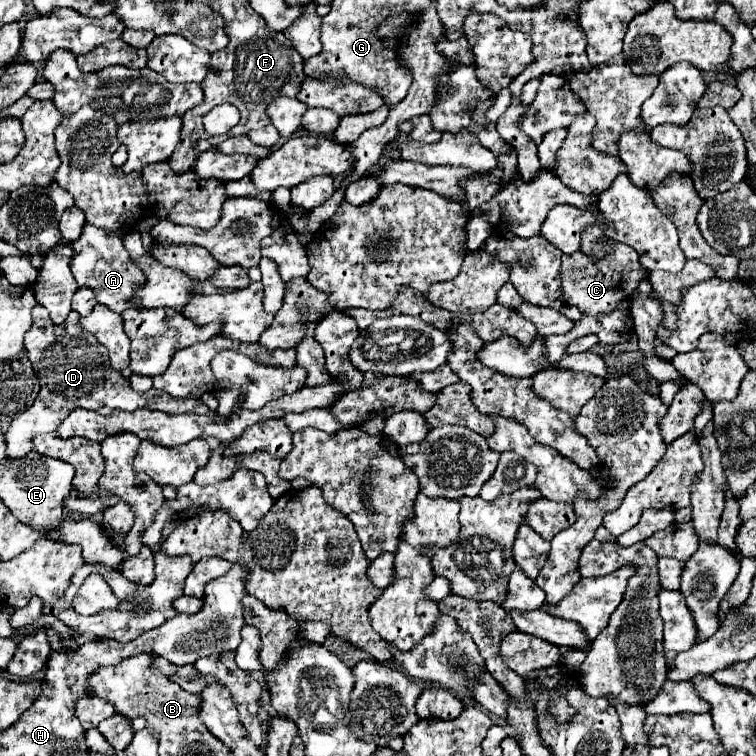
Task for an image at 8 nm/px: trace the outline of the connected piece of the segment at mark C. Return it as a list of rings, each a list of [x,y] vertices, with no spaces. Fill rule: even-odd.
[[[604,241],[614,247],[614,251],[600,263],[590,263],[586,255],[576,251],[574,255],[562,255],[562,267],[560,267],[560,279],[562,279],[562,291],[564,291],[564,301],[568,305],[576,305],[582,313],[586,315],[600,315],[600,313],[610,313],[616,307],[624,303],[626,309],[630,309],[630,301],[640,285],[642,279],[648,279],[648,271],[644,271],[638,263],[638,253],[632,247],[624,247],[614,241]]]

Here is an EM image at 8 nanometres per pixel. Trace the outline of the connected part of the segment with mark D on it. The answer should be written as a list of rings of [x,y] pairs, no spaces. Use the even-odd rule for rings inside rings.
[[[36,305],[32,309],[34,325],[26,333],[24,347],[28,351],[28,359],[38,375],[40,381],[40,393],[30,409],[26,409],[22,415],[18,415],[8,431],[6,431],[6,453],[10,457],[24,457],[28,451],[32,451],[34,443],[32,437],[44,431],[56,431],[70,411],[74,409],[92,409],[100,415],[110,415],[114,409],[122,411],[136,411],[140,407],[158,409],[164,413],[198,413],[198,415],[210,415],[212,411],[200,401],[200,399],[174,399],[172,395],[166,395],[166,391],[156,391],[154,387],[146,393],[136,393],[130,389],[130,381],[122,377],[122,373],[114,371],[110,367],[108,349],[98,343],[98,339],[84,331],[78,325],[80,315],[72,311],[66,319],[66,323],[54,327],[48,311],[42,305]]]

